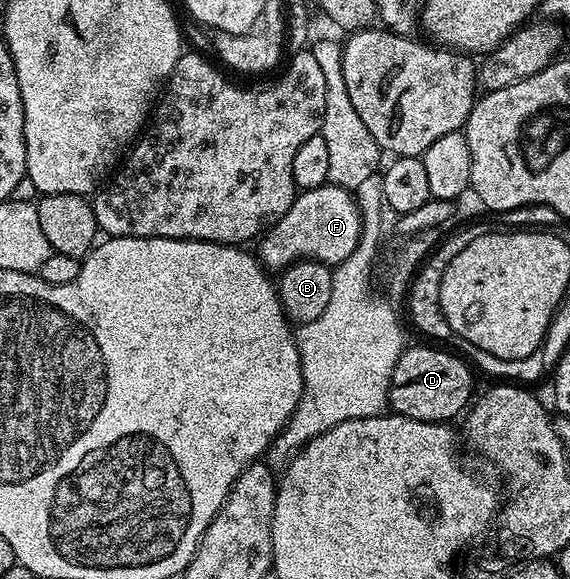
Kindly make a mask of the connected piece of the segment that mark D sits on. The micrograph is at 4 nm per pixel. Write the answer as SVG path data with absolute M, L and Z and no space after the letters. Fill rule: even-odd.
M429 343L421 344L425 345L410 344L399 355L399 363L395 363L389 384L389 409L399 417L438 423L452 422L452 417L460 418L474 400L474 370L469 370L460 356L457 358L453 353L432 349Z

